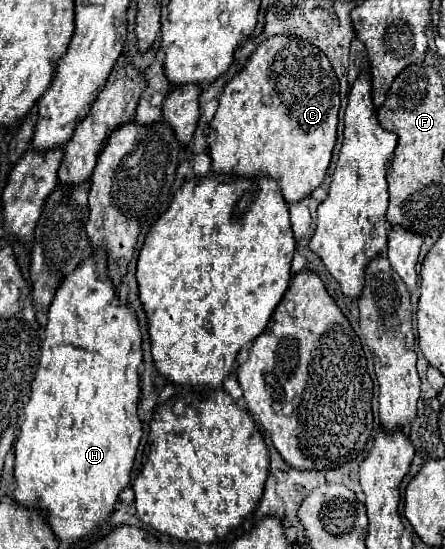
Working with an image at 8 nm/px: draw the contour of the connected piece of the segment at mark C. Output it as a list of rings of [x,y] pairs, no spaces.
[[[270,37],[252,53],[246,67],[224,87],[220,95],[220,105],[208,131],[212,171],[248,179],[270,177],[280,185],[288,205],[298,203],[312,195],[326,177],[336,141],[338,109],[338,79],[326,55],[302,37]]]

